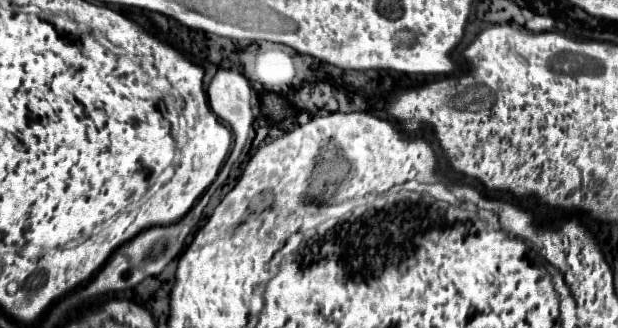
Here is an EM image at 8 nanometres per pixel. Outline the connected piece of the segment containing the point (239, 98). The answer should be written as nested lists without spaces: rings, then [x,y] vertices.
[[[219,69],[207,87],[207,95],[209,95],[209,105],[213,113],[221,117],[233,131],[235,141],[223,169],[227,171],[241,155],[241,149],[249,137],[249,129],[253,123],[251,85],[249,85],[249,79],[239,71]]]

